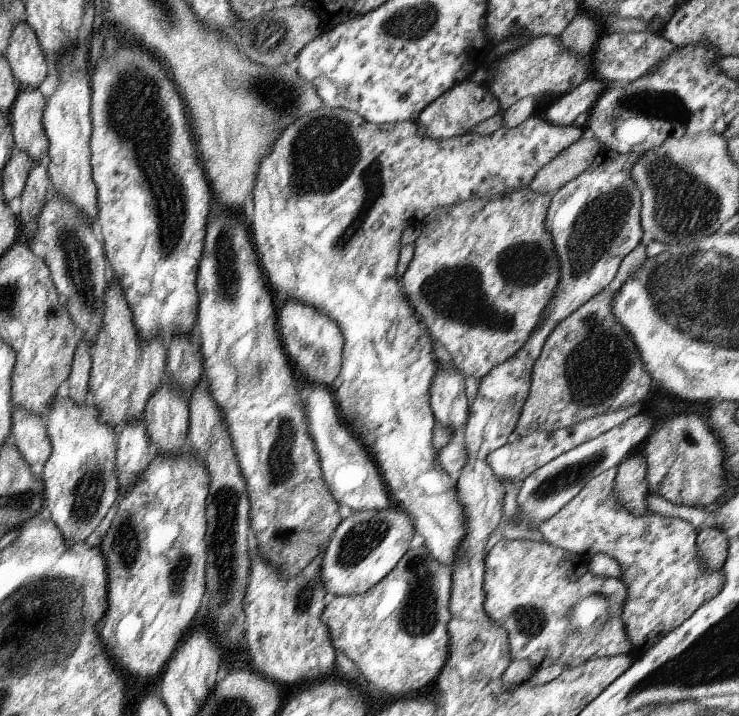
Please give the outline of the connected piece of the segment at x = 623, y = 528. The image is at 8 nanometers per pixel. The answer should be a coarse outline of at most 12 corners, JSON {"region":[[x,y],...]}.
{"region":[[616,467],[537,528],[601,553],[627,587],[619,618],[635,660],[721,590],[697,529],[629,514]]}

